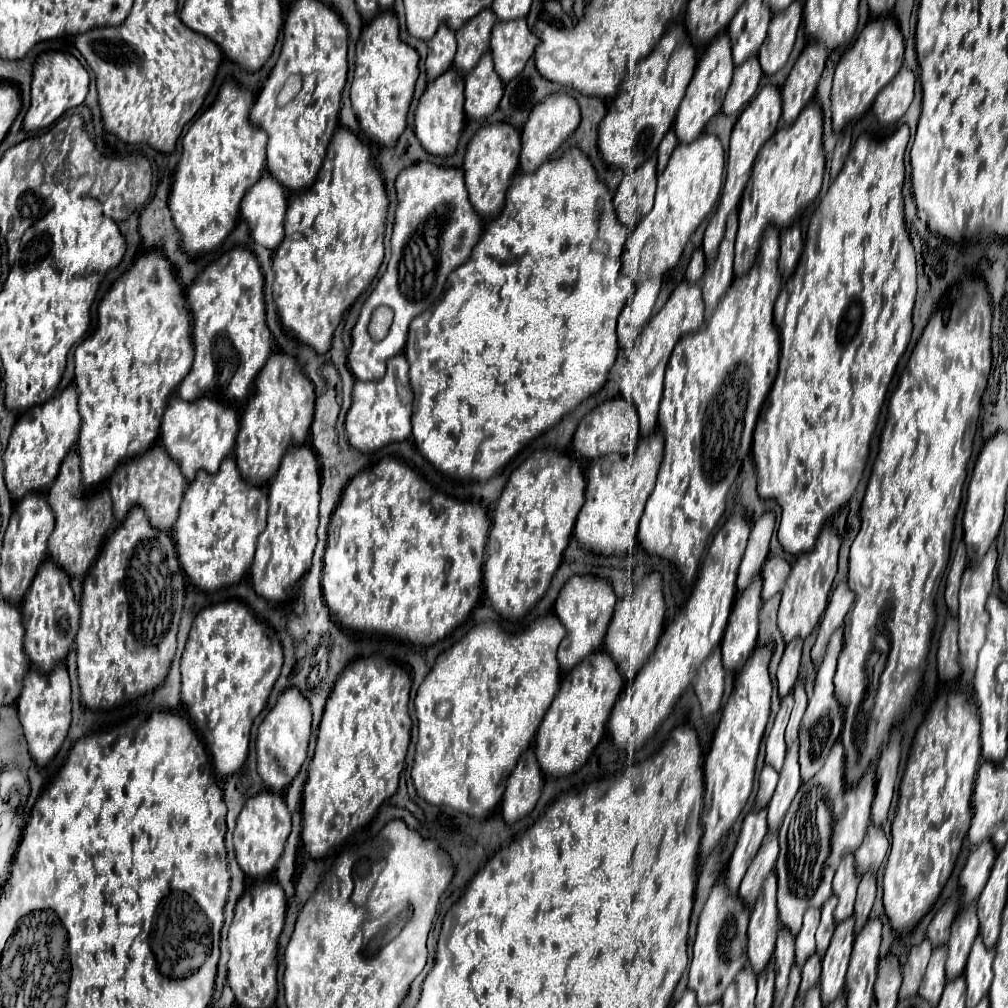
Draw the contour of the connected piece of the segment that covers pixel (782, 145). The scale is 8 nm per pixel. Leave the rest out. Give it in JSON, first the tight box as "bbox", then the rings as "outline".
{"bbox":[735,99,825,277],"outline":[[[817,99],[809,101],[799,113],[797,121],[777,133],[757,153],[753,173],[749,179],[751,193],[743,197],[739,211],[739,231],[735,243],[735,277],[747,273],[759,251],[761,235],[767,225],[787,227],[799,213],[819,195],[825,173],[823,149],[823,111]]]}

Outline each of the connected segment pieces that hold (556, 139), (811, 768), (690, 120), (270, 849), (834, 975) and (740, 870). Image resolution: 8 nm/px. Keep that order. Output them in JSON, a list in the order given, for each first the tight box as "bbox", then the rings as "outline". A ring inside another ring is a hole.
[{"bbox":[519,93,581,173],"outline":[[[553,93],[551,97],[547,97],[547,101],[539,101],[539,105],[535,105],[535,109],[531,109],[531,117],[527,117],[523,131],[521,131],[521,157],[519,157],[521,169],[525,173],[535,171],[577,129],[579,121],[581,121],[579,105],[569,95]]]},{"bbox":[799,627,843,781],"outline":[[[839,627],[833,635],[831,641],[827,645],[823,663],[817,669],[817,679],[815,679],[815,689],[813,689],[813,697],[809,699],[807,711],[803,715],[801,721],[801,729],[799,729],[799,765],[801,765],[801,779],[809,781],[825,763],[833,743],[839,739],[841,735],[841,727],[843,727],[843,707],[841,703],[835,699],[833,695],[833,673],[835,673],[835,665],[837,665],[837,657],[843,649],[843,627]]]},{"bbox":[675,33,733,143],"outline":[[[721,33],[711,41],[707,51],[699,59],[695,75],[693,75],[693,79],[687,87],[687,93],[685,93],[685,97],[679,105],[679,111],[677,111],[677,117],[675,117],[675,133],[677,133],[677,139],[681,143],[691,143],[695,137],[699,137],[703,133],[707,121],[721,109],[723,97],[725,97],[727,87],[731,83],[731,75],[733,75],[731,41],[729,41],[727,33]]]},{"bbox":[233,791,291,879],"outline":[[[261,791],[255,797],[249,797],[243,805],[243,811],[237,821],[237,829],[233,835],[237,863],[249,879],[267,879],[273,875],[273,869],[283,853],[285,841],[291,833],[291,813],[287,809],[285,797],[279,793]]]},{"bbox":[821,917,855,1005],"outline":[[[849,917],[847,921],[839,923],[831,945],[823,957],[823,971],[821,971],[821,999],[823,1005],[831,1003],[843,989],[845,989],[845,973],[851,957],[851,947],[855,941],[855,919]]]},{"bbox":[727,807,767,895],"outline":[[[765,807],[759,809],[759,811],[751,809],[743,819],[735,851],[733,851],[729,865],[727,865],[727,885],[729,885],[729,891],[733,895],[737,895],[739,883],[741,883],[751,859],[755,857],[759,843],[761,843],[765,833],[767,833],[767,811],[765,811]]]}]

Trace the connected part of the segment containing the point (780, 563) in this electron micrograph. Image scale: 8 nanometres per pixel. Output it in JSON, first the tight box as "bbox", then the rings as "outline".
{"bbox":[761,555,791,601],"outline":[[[771,555],[767,559],[767,565],[763,565],[763,573],[761,573],[761,577],[763,577],[763,601],[771,599],[775,593],[779,593],[783,589],[783,583],[785,583],[789,571],[791,571],[791,565],[785,559],[775,557],[775,555]]]}

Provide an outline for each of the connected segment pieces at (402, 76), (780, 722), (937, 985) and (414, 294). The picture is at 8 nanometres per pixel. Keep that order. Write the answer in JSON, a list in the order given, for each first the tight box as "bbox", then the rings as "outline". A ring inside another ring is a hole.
[{"bbox":[351,11,419,145],"outline":[[[383,11],[375,21],[363,25],[355,49],[355,75],[351,83],[351,105],[365,135],[381,145],[395,145],[405,131],[405,119],[411,105],[419,55],[399,37],[399,21],[393,11]]]},{"bbox":[765,693,793,771],"outline":[[[789,693],[787,697],[781,699],[781,709],[779,709],[779,713],[775,717],[775,723],[773,723],[773,729],[769,731],[767,741],[765,741],[765,753],[767,753],[765,763],[773,765],[777,771],[783,765],[783,757],[785,757],[785,749],[787,749],[783,733],[785,733],[785,725],[787,725],[791,707],[793,707],[793,695]]]},{"bbox":[919,947,947,1007],"outline":[[[935,947],[931,961],[927,965],[927,973],[923,977],[923,985],[919,987],[919,995],[935,1007],[941,999],[945,987],[945,961],[947,961],[947,947]]]},{"bbox":[347,163,483,381],"outline":[[[415,163],[399,173],[395,189],[399,203],[391,235],[391,259],[377,287],[363,303],[359,319],[351,331],[351,349],[347,361],[357,381],[381,379],[385,375],[387,359],[401,353],[405,347],[409,323],[441,297],[445,277],[449,275],[449,271],[459,267],[461,261],[467,261],[483,229],[481,217],[475,213],[467,199],[463,171],[457,167]],[[451,247],[457,247],[457,251]],[[401,263],[407,265],[405,273],[401,269]],[[379,305],[389,305],[395,311],[395,327],[391,327],[387,341],[375,343],[367,335],[367,323],[373,309],[377,309]]]}]

